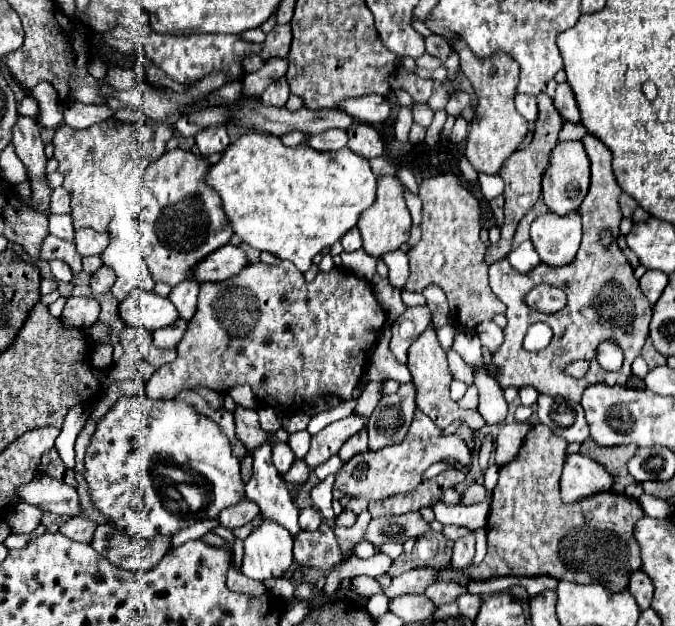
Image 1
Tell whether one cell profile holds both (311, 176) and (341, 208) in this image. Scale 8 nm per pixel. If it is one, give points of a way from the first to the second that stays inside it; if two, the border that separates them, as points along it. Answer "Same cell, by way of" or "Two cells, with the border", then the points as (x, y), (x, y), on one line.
Same cell, by way of (340, 209)

